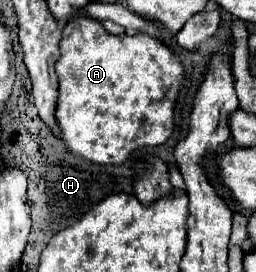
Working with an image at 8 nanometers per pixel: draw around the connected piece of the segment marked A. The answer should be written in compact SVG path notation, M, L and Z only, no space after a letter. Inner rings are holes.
M74 16L62 32L56 74L60 80L56 118L62 130L62 140L74 156L96 164L124 164L132 152L160 146L172 136L174 106L184 86L184 68L178 56L160 40L142 32L114 36L106 32L98 20Z

